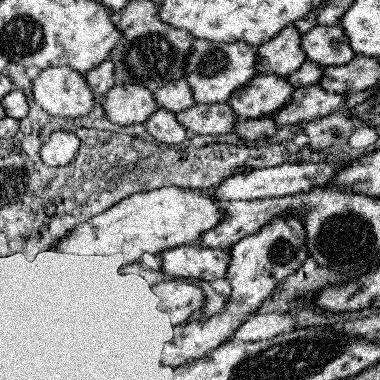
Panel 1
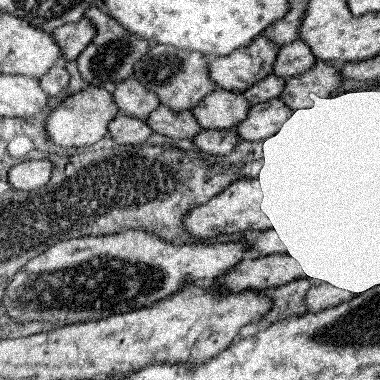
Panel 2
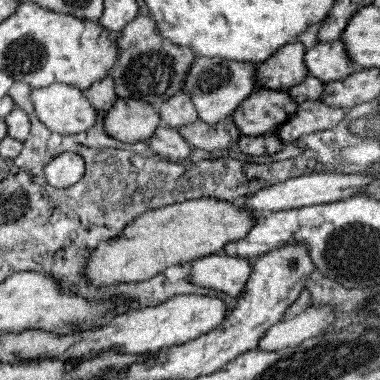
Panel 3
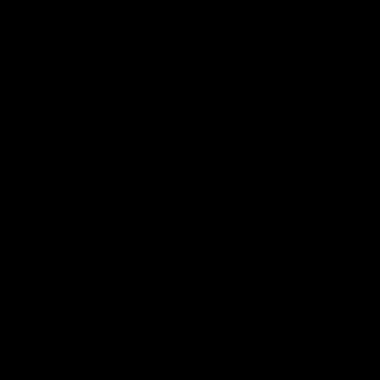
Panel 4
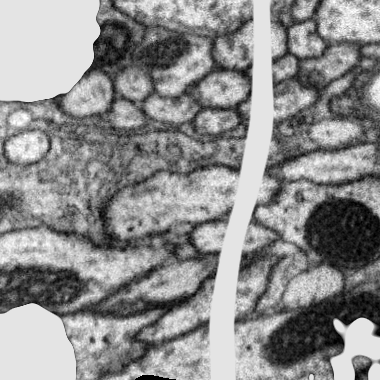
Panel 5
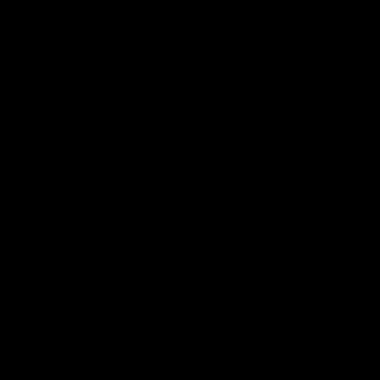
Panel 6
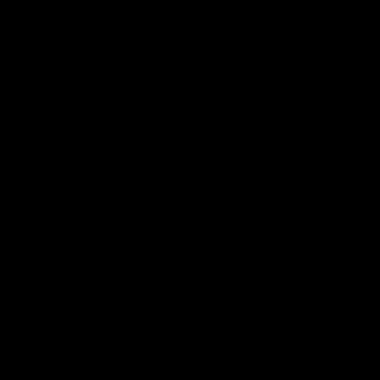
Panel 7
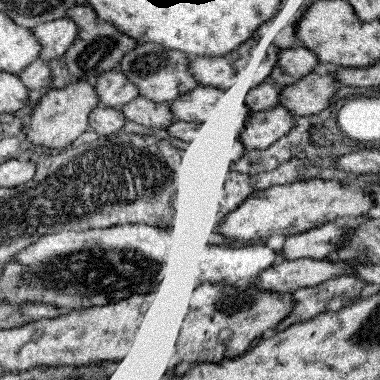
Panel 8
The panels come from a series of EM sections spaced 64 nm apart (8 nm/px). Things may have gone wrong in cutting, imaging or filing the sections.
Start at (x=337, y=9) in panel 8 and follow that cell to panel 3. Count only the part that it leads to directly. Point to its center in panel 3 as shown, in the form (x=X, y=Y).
(x=374, y=38)

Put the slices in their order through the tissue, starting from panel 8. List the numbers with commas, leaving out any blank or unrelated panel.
8, 2, 5, 3, 1

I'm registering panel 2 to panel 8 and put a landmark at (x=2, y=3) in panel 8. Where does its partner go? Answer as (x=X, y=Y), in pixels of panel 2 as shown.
(x=15, y=10)

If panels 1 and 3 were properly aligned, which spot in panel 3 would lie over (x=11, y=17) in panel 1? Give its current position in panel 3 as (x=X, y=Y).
(x=19, y=34)

